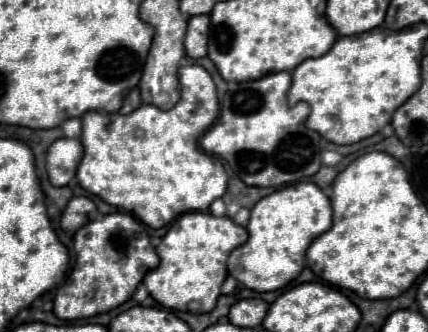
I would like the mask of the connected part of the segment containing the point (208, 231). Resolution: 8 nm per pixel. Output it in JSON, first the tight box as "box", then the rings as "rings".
{"box":[144,212,248,314],"rings":[[[186,212],[172,222],[166,236],[158,244],[160,264],[148,276],[144,284],[152,298],[166,308],[206,314],[216,306],[222,282],[226,280],[226,262],[234,248],[248,240],[244,226],[238,226],[228,216],[214,216],[210,212]]]}

